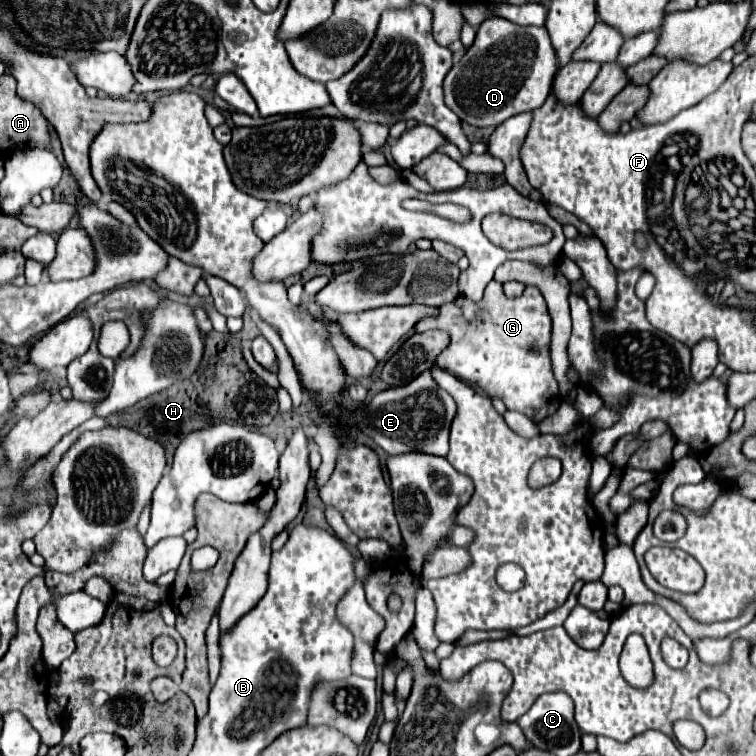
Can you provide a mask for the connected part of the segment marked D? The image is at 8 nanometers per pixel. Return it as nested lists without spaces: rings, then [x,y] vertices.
[[[488,17],[480,23],[466,55],[448,71],[444,101],[460,121],[474,127],[498,127],[518,113],[538,109],[550,93],[556,71],[556,53],[544,27],[520,27],[502,17]]]

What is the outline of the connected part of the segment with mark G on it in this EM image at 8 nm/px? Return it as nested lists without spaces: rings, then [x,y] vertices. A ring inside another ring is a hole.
[[[492,281],[480,305],[460,295],[456,301],[444,303],[438,315],[422,317],[414,325],[416,333],[428,329],[442,329],[450,335],[450,345],[436,357],[434,365],[466,383],[474,383],[488,397],[502,399],[506,409],[524,413],[538,423],[560,407],[558,383],[550,363],[552,321],[546,301],[536,287],[526,287],[520,297],[508,299],[502,285]],[[530,347],[534,347],[534,351],[528,351]]]

